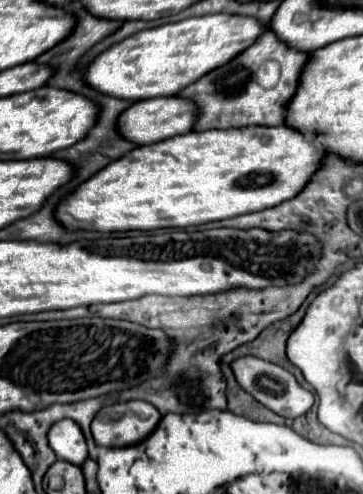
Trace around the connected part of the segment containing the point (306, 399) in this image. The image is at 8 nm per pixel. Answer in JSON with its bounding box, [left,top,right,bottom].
[231,357,313,419]

